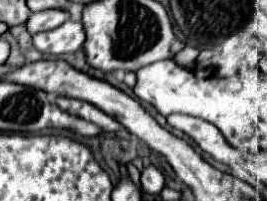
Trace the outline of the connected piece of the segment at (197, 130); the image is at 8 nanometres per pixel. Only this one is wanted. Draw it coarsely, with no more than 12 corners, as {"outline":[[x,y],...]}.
{"outline":[[169,115],[167,123],[187,133],[205,153],[225,165],[241,163],[213,125],[191,115]]}

